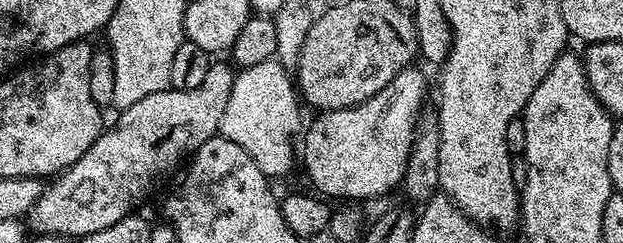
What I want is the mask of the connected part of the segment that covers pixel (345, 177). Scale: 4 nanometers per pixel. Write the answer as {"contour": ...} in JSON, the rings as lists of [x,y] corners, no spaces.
{"contour":[[[416,68],[403,69],[382,91],[358,106],[321,112],[320,118],[303,130],[304,169],[317,194],[328,199],[378,197],[403,182],[412,133],[425,108],[424,88],[428,85],[423,71]]]}

